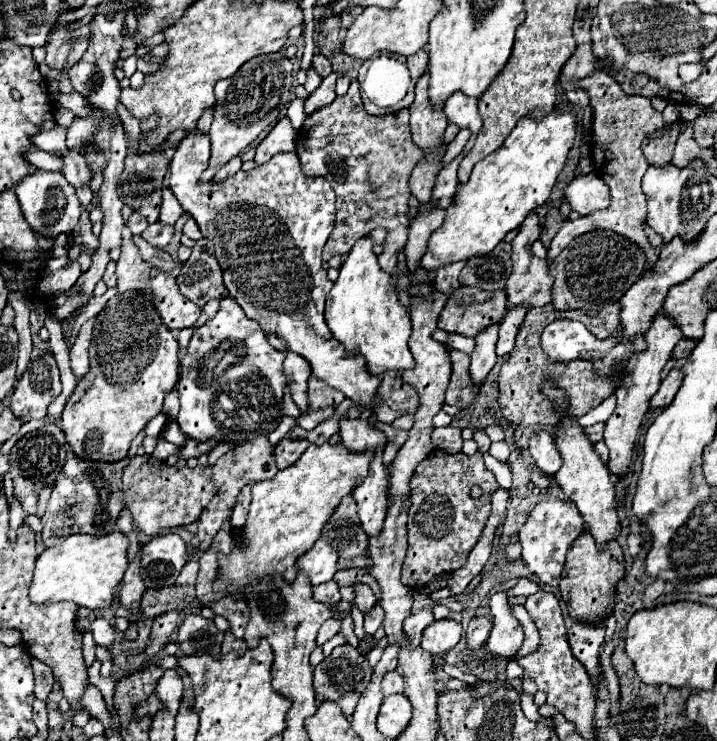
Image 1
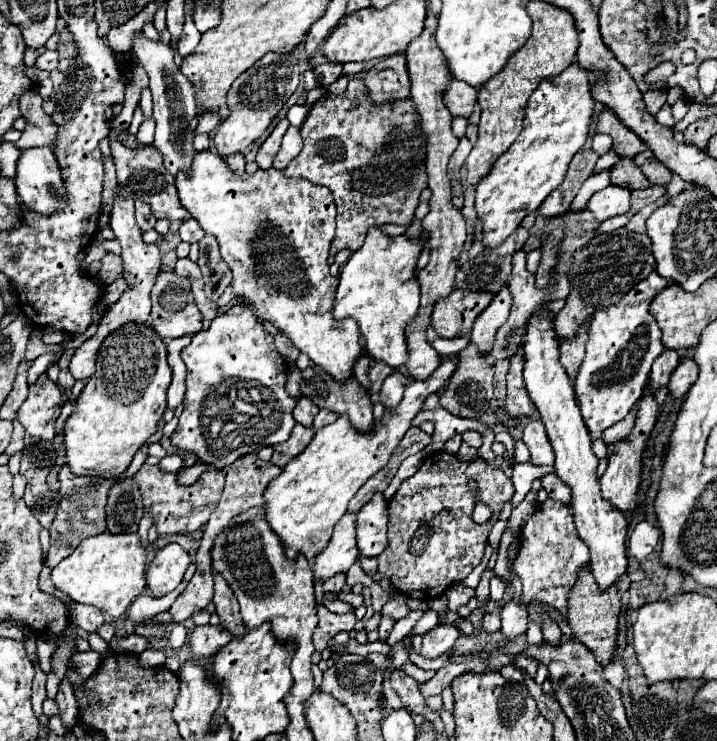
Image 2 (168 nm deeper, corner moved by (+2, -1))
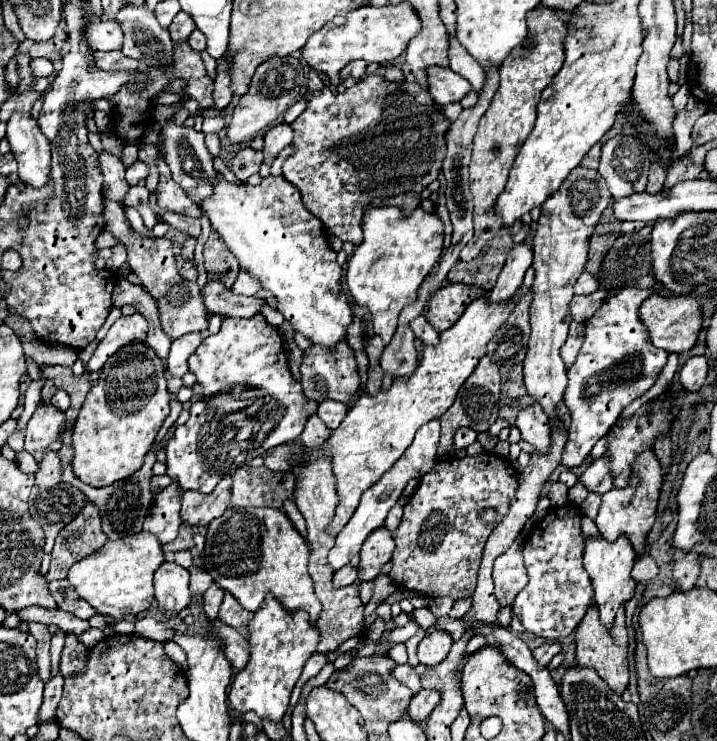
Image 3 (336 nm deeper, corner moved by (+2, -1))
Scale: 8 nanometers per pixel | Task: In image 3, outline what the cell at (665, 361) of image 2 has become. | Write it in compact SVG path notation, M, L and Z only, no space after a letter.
M606 456L598 458L580 478L580 482L586 486L588 492L596 494L606 494L612 488L610 474L606 474Z

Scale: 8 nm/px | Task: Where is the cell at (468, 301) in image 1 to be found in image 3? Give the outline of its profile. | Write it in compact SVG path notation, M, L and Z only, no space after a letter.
M448 282L430 296L426 318L438 332L444 332L462 316L468 304L480 296L484 296L484 290L478 290L478 286Z

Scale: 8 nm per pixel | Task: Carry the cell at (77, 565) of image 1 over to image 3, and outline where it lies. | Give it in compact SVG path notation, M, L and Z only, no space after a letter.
M150 532L130 534L126 538L108 540L98 554L76 562L68 572L68 582L78 590L78 594L106 618L122 620L130 614L140 614L152 606L154 600L154 572L164 562L164 552L160 540Z

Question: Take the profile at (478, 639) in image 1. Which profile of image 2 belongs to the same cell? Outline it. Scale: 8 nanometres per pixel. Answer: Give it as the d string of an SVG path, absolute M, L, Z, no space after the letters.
M486 612L482 618L482 630L488 634L494 634L500 630L500 618L498 612Z

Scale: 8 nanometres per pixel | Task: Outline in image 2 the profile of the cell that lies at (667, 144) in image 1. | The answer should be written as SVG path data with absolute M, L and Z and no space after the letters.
M646 148L644 152L636 154L634 156L634 162L636 166L644 172L644 176L652 182L652 184L660 184L660 186L666 186L672 178L672 172Z

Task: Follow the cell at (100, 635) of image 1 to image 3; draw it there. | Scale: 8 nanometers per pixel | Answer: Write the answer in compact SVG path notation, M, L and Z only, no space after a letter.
M52 580L50 582L50 594L54 596L58 608L62 608L66 612L72 612L78 618L88 620L96 612L88 602L84 602L78 596L78 592L74 590L74 586L70 586L68 580Z

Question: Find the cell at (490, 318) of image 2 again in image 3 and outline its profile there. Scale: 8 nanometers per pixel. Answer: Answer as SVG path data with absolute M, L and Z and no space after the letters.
M526 242L516 244L508 254L496 286L488 294L488 300L490 302L506 302L508 298L512 298L522 284L524 272L532 266L532 258L534 258L534 252L532 252L530 244L526 244Z

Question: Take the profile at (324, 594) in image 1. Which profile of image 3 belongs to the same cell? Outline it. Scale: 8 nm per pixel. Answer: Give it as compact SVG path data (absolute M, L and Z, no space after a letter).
M352 564L342 566L342 568L336 570L336 574L334 574L334 588L344 588L344 586L354 584L354 582L356 582L356 576L358 576L358 570L356 570Z

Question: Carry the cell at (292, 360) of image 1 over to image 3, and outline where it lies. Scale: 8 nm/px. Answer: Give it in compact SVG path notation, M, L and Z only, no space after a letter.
M310 416L304 432L300 434L300 444L306 446L306 450L314 450L318 446L322 446L322 442L326 442L330 438L330 430L326 428L326 424L322 420L318 420L316 416Z

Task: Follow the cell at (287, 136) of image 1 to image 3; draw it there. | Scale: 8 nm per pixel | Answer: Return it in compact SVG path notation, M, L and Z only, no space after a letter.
M276 124L272 126L266 136L264 136L264 162L262 162L262 168L260 168L260 176L266 178L270 176L270 166L272 162L276 160L276 156L282 152L282 148L290 146L292 144L292 128L290 124Z

